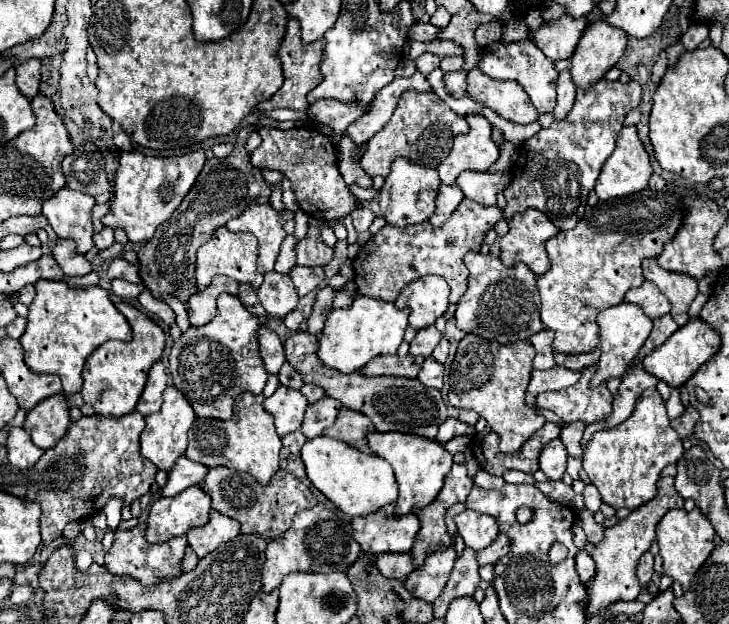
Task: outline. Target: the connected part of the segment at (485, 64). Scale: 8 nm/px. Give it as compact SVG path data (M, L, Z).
M494 42L482 50L482 60L480 60L478 68L492 78L520 82L520 86L528 92L528 96L530 96L532 104L538 108L538 112L550 112L556 106L558 72L554 70L554 62L546 60L544 54L530 42L512 42L512 44Z

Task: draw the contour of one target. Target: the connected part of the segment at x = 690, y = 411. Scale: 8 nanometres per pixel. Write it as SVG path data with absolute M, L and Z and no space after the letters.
M688 406L682 416L672 420L672 428L678 432L680 438L686 438L686 436L690 436L694 432L696 420L698 420L698 410L694 406Z

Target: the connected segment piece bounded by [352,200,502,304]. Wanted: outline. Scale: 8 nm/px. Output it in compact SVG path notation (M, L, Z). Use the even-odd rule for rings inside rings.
M464 200L456 208L456 214L452 214L450 220L440 228L434 228L428 222L420 222L416 226L406 226L406 228L386 224L376 234L376 238L372 236L360 248L360 254L352 262L354 274L356 274L354 282L360 294L394 302L400 290L408 282L412 282L414 278L426 276L426 274L436 274L448 282L452 290L450 302L456 304L466 290L466 278L468 278L468 270L464 270L466 266L462 260L464 254L470 250L474 252L480 250L484 234L490 228L494 228L498 220L502 220L502 210L498 206L478 206L478 204L470 204ZM464 204L468 204L466 210L464 210Z

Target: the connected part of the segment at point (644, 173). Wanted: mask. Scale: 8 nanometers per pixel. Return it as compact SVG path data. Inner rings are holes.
M634 126L622 128L616 140L616 150L612 152L612 156L604 162L602 172L596 180L596 194L600 200L608 200L608 198L620 198L620 196L628 196L628 194L636 194L644 188L648 188L648 180L652 176L652 166L648 160L648 154L636 134Z

